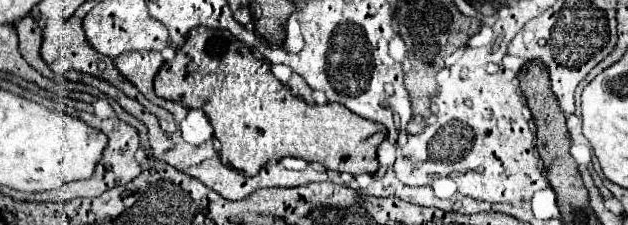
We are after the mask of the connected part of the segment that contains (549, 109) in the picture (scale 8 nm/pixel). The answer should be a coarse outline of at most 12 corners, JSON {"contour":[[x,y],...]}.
{"contour":[[539,59],[519,79],[547,171],[579,171],[567,117]]}

